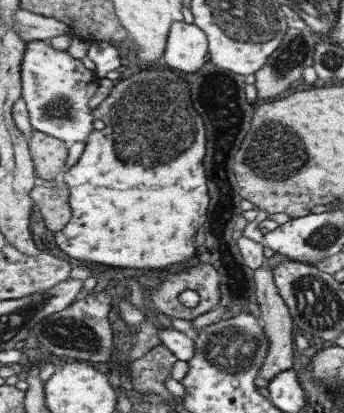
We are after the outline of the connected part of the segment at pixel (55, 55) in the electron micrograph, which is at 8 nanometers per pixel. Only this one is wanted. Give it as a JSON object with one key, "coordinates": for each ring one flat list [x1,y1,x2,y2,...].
{"coordinates":[[30,40,24,42,24,47,25,50,19,63,20,98,25,103,28,121,33,130,54,136,66,145,77,141,84,142,91,129,98,126,97,121,92,117,92,110,87,107,87,100,93,96,99,78,93,70,85,69,80,60,71,58,67,51,52,48,48,41]]}

